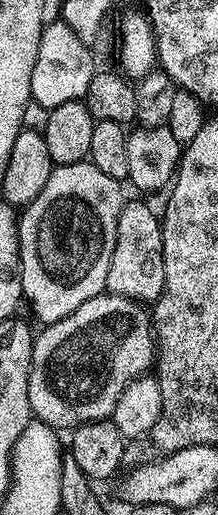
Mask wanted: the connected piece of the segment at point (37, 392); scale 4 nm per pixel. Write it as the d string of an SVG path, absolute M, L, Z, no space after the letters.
M105 291L76 307L64 319L45 326L34 338L28 399L30 412L37 420L50 425L56 431L73 431L89 421L105 421L113 418L114 408L128 383L147 376L156 361L156 338L152 317L137 301L118 297Z

